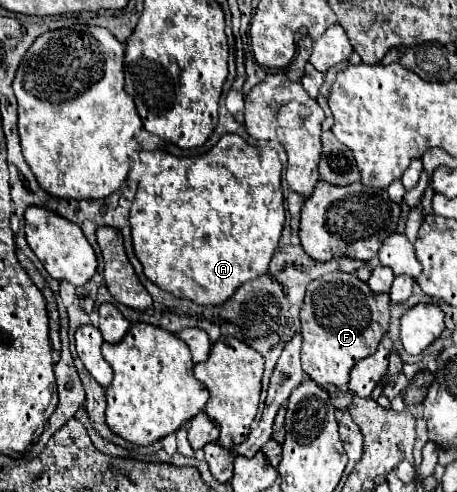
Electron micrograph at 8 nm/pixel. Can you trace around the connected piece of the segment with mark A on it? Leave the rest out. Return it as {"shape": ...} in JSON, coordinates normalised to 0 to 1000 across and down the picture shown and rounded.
{"shape":[[[488,274],[453,311],[431,319],[383,319],[374,311],[339,307],[335,319],[322,323],[295,404],[282,425],[282,453],[287,453],[287,478],[291,478],[291,506],[300,526],[313,539],[317,563],[339,575],[344,583],[370,591],[383,604],[405,604],[435,620],[479,620],[492,616],[523,579],[575,559],[584,551],[584,539],[606,506],[606,490],[615,482],[615,465],[624,453],[624,421],[619,421],[619,392],[615,392],[615,323],[597,299],[549,299],[540,295],[523,274]]]}

